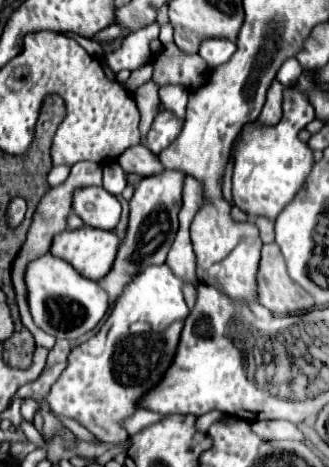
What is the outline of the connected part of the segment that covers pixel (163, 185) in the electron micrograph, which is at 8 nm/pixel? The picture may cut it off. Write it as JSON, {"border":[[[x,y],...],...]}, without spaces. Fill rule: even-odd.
{"border":[[[165,170],[161,174],[155,174],[151,178],[143,178],[133,194],[133,208],[129,214],[129,228],[127,238],[119,246],[119,256],[115,258],[115,268],[99,280],[101,288],[107,288],[109,302],[113,304],[119,294],[123,292],[125,284],[139,274],[139,270],[151,266],[151,264],[163,264],[169,252],[169,246],[175,240],[177,234],[177,214],[181,210],[183,202],[183,182],[185,174],[179,170]]]}

